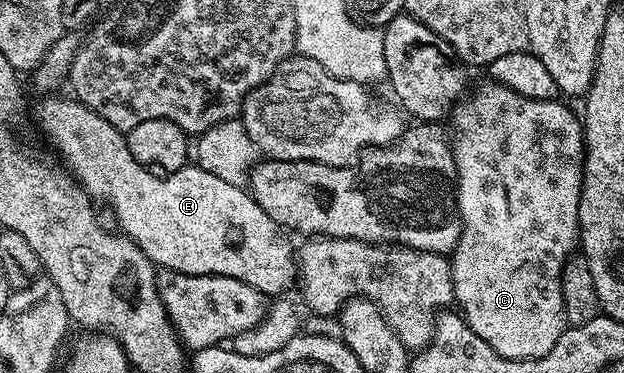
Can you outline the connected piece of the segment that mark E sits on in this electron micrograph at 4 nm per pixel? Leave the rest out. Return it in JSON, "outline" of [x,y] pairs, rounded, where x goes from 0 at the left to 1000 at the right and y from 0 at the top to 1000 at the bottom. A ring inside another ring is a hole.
{"outline":[[[79,255],[67,268],[72,273],[59,292],[61,340],[91,397],[90,418],[117,483],[128,493],[151,542],[170,539],[181,558],[194,601],[189,603],[192,622],[208,635],[245,697],[247,710],[274,732],[383,748],[431,802],[462,788],[457,783],[468,764],[471,772],[478,751],[471,660],[463,660],[457,638],[462,633],[449,603],[438,595],[434,576],[415,555],[404,517],[386,496],[364,491],[364,480],[351,480],[351,469],[338,469],[338,458],[325,458],[314,437],[298,437],[292,453],[269,469],[240,458],[213,424],[196,349],[167,324],[128,271],[98,257]]]}

